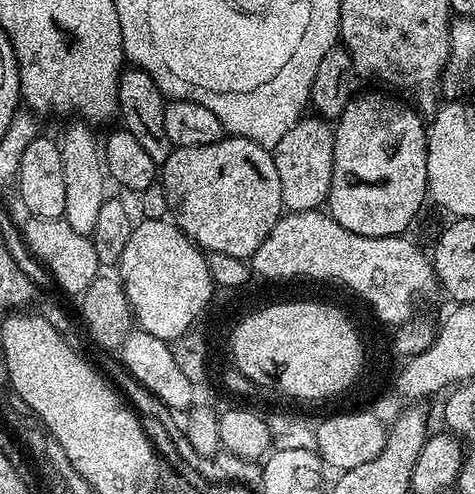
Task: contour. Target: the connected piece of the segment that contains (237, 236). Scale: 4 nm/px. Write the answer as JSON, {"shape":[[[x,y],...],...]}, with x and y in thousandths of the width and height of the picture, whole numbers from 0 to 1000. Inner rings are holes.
{"shape":[[[474,275],[451,291],[408,300],[368,298],[360,316],[341,330],[341,374],[360,439],[379,468],[423,506],[451,514],[528,524],[598,425],[594,364],[585,364],[573,304],[503,275]]]}

